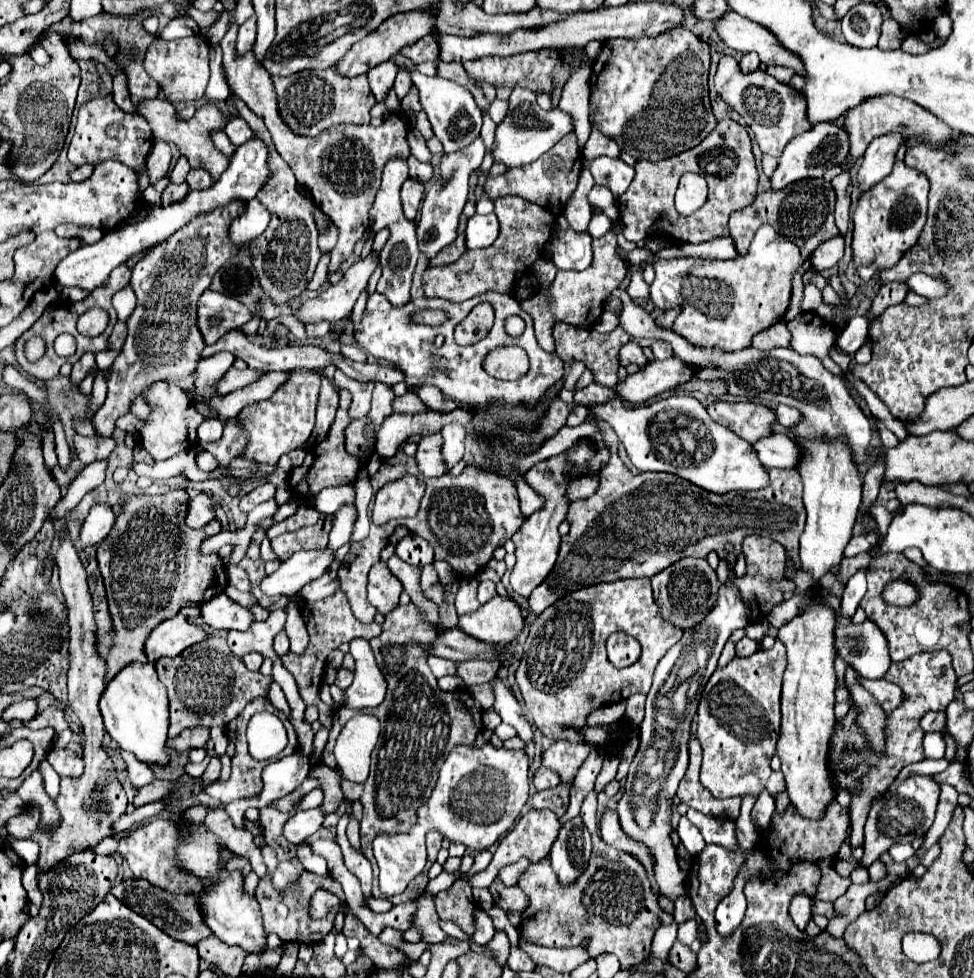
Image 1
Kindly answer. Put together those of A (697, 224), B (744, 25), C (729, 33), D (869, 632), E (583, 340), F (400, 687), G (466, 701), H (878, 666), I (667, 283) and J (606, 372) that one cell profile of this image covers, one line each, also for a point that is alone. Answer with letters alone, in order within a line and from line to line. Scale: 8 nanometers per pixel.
A
B C
D H
E J
F G
I

